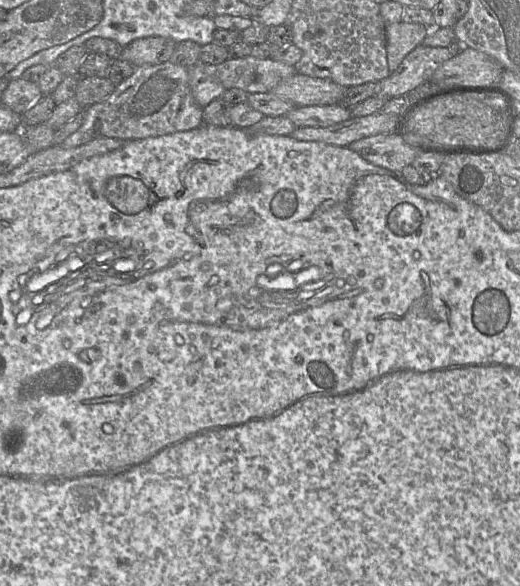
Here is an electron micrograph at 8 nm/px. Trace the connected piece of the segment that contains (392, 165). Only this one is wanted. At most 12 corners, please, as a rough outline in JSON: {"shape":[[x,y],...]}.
{"shape":[[398,132],[347,147],[366,161],[401,173],[419,153]]}

